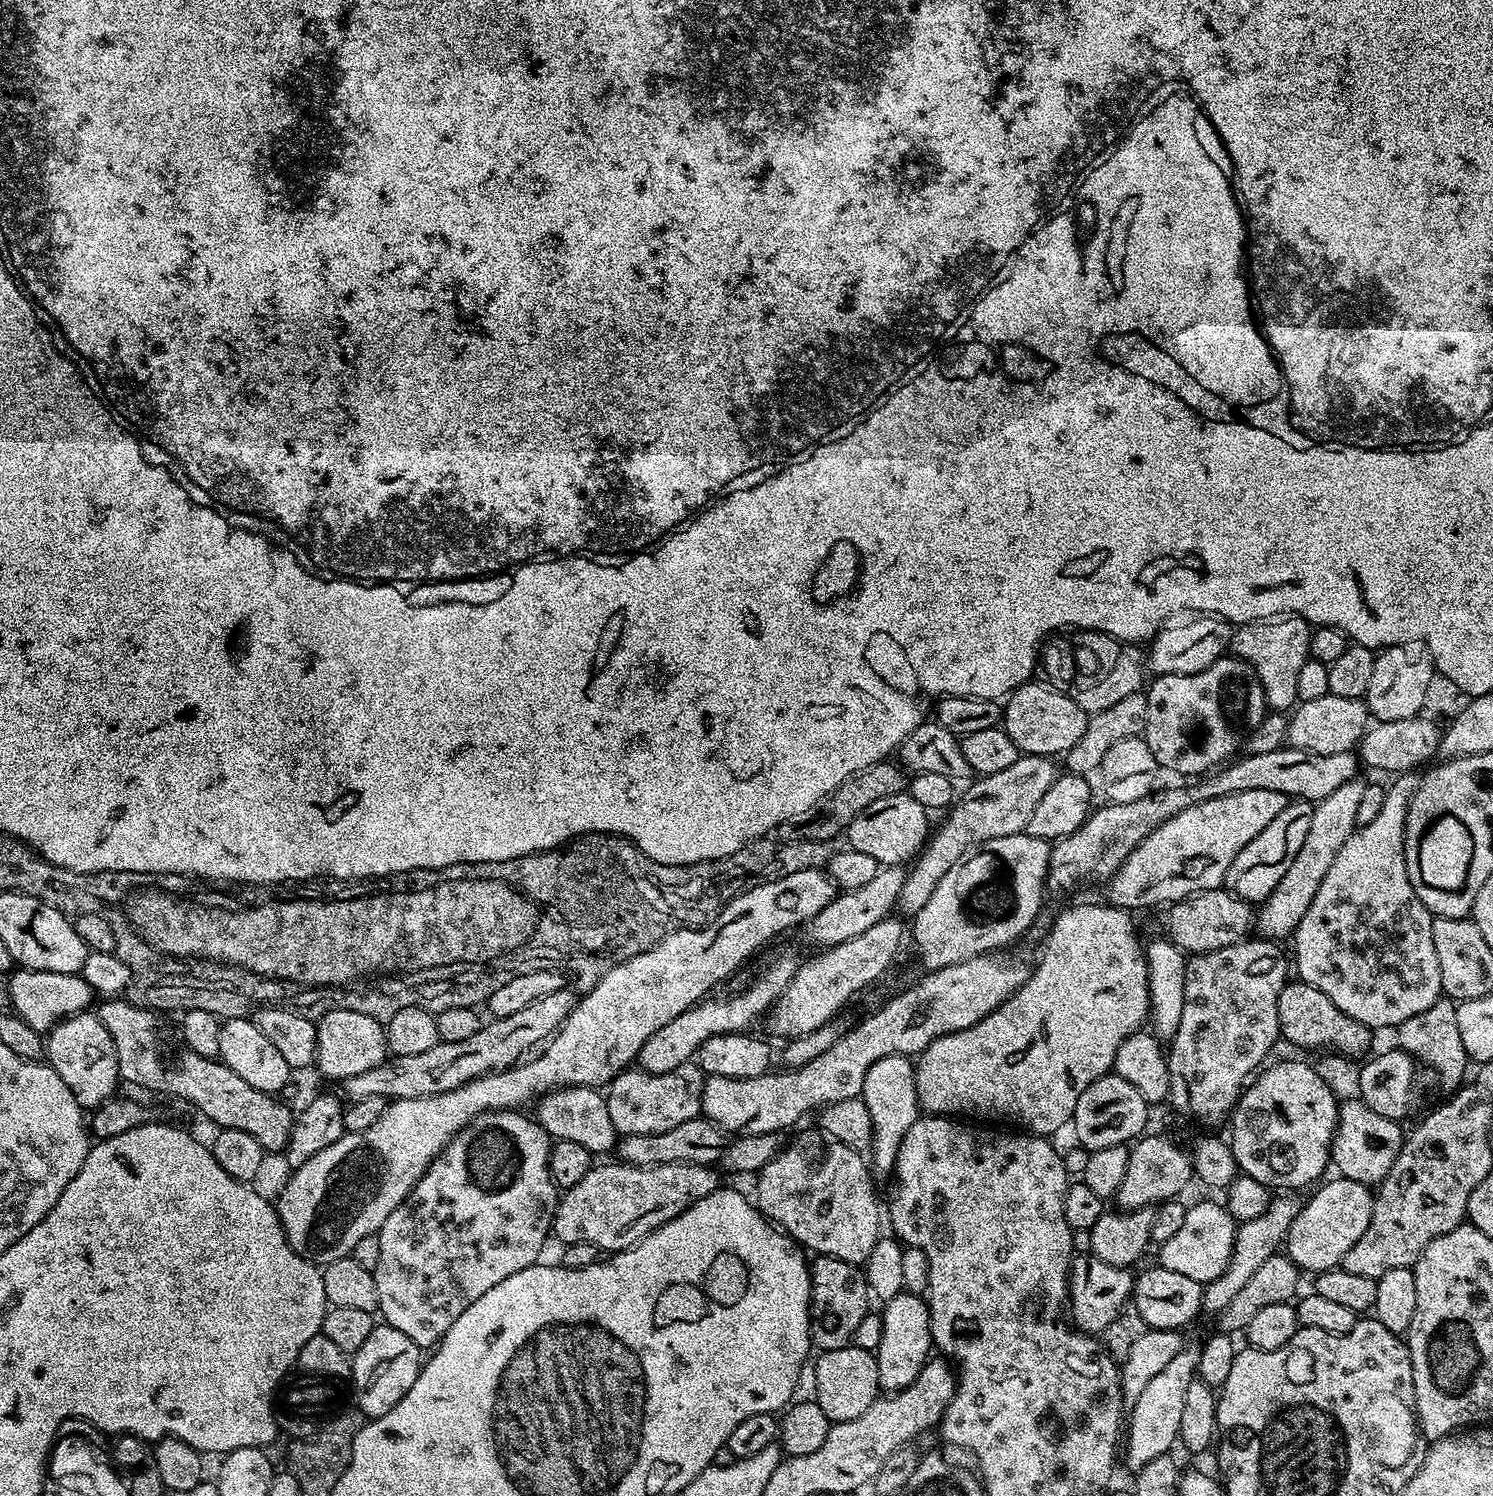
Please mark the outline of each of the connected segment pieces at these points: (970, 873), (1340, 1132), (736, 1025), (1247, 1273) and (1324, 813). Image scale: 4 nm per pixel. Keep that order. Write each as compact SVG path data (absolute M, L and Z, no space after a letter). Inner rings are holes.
M1021 834L1021 835L1018 835L1018 836L1007 836L1007 837L1006 837L1006 838L994 838L994 839L993 839L993 840L984 840L984 841L983 841L983 843L982 843L982 844L980 844L980 845L979 845L979 846L978 846L978 847L977 847L977 848L971 848L971 849L970 849L970 850L969 850L969 851L968 851L968 852L967 852L967 853L966 853L966 854L962 854L962 858L961 858L961 859L960 859L960 860L959 860L959 861L958 861L958 862L954 862L954 866L950 866L950 870L946 870L946 875L944 875L944 877L942 877L942 882L938 882L938 887L936 887L936 889L935 889L935 890L934 890L934 894L930 894L930 902L926 902L926 906L922 906L922 910L918 910L918 911L917 911L917 912L916 912L916 914L915 914L915 916L913 916L913 917L911 917L911 920L910 920L910 940L913 940L913 942L914 942L914 943L916 943L916 956L917 956L917 958L918 958L918 959L920 959L920 964L921 964L921 966L922 966L922 967L921 967L921 969L924 969L924 970L927 970L927 971L929 971L929 972L933 972L933 971L934 971L934 970L938 970L938 969L939 969L939 968L945 968L945 967L946 967L946 966L950 966L950 965L951 965L951 964L957 964L957 963L958 963L958 962L966 962L966 961L967 961L967 960L969 960L969 959L970 959L970 958L974 958L974 957L975 957L975 956L987 956L987 955L989 955L989 954L991 954L991 953L993 953L993 952L995 952L995 951L997 951L997 950L1004 950L1004 949L1007 949L1007 948L1008 948L1008 947L1009 947L1009 946L1012 946L1012 945L1008 945L1008 944L1012 944L1012 943L1014 943L1014 942L1015 942L1015 940L1016 940L1016 939L1018 939L1018 938L1019 938L1019 936L1020 936L1020 935L1022 935L1022 934L1023 934L1023 932L1024 932L1024 931L1026 931L1026 930L1027 930L1027 928L1028 928L1028 927L1030 927L1030 926L1031 926L1031 924L1032 924L1032 923L1034 923L1034 922L1035 922L1035 920L1036 920L1036 915L1038 915L1038 914L1039 914L1039 912L1040 912L1040 903L1042 903L1042 902L1043 902L1043 900L1044 900L1044 896L1045 896L1045 897L1046 897L1046 881L1047 881L1047 878L1048 878L1048 863L1049 863L1049 862L1050 862L1050 856L1051 856L1051 854L1052 854L1052 850L1051 850L1051 847L1050 847L1050 844L1049 844L1049 841L1047 841L1047 840L1043 840L1043 839L1042 839L1042 838L1034 838L1034 837L1033 837L1033 836L1030 836L1030 835L1027 835L1027 834ZM999 872L1001 872L1001 876L1000 876L1000 880L1001 880L1001 882L1002 882L1002 883L1004 883L1004 889L1002 889L1002 890L1001 890L1001 892L1000 892L1000 893L998 893L998 894L997 894L997 896L996 896L996 904L985 904L985 902L984 902L984 901L982 901L982 900L981 900L981 899L982 899L982 898L983 898L983 896L984 896L984 888L983 888L983 886L982 886L982 885L980 885L980 884L988 884L988 883L990 883L990 882L991 882L991 880L992 880L992 876L996 876L996 875L998 875L998 874L999 874Z
M1360 1098L1343 1101L1340 1104L1340 1117L1336 1123L1336 1133L1332 1139L1332 1154L1330 1157L1334 1168L1337 1168L1339 1175L1346 1180L1353 1180L1359 1184L1369 1186L1378 1186L1390 1174L1390 1166L1398 1158L1406 1139L1405 1129L1400 1129L1401 1125L1395 1120L1383 1117L1382 1114L1376 1114L1374 1110L1367 1107Z
M780 952L757 974L756 981L749 988L744 988L733 996L713 995L711 998L701 1000L699 1004L693 1004L691 1008L678 1014L678 1018L666 1022L662 1030L654 1030L654 1034L646 1038L638 1057L639 1067L645 1072L662 1074L666 1070L674 1070L674 1066L689 1063L695 1057L698 1046L702 1046L706 1038L714 1038L714 1034L748 1032L751 1024L759 1016L760 1019L767 1017L772 1011L772 1005L779 1000L786 986L794 978L797 967L798 959L796 960L794 953Z
M1280 1194L1273 1199L1272 1204L1259 1218L1243 1221L1238 1227L1235 1238L1235 1246L1232 1251L1230 1262L1226 1270L1218 1278L1205 1285L1203 1309L1213 1314L1219 1314L1228 1304L1234 1300L1240 1289L1252 1278L1258 1266L1266 1262L1266 1258L1277 1255L1281 1251L1282 1245L1288 1238L1288 1226L1292 1219L1300 1212L1301 1201L1291 1200L1291 1195Z
M1357 778L1346 782L1346 786L1338 786L1330 798L1315 801L1314 819L1310 822L1310 830L1306 834L1306 842L1302 842L1302 850L1298 850L1298 858L1290 862L1290 870L1282 877L1282 882L1274 886L1268 899L1259 905L1254 916L1254 924L1259 935L1264 938L1291 937L1296 927L1302 922L1306 910L1310 910L1310 902L1314 902L1314 894L1318 894L1318 886L1322 886L1322 878L1326 878L1330 866L1334 866L1334 858L1338 858L1338 850L1346 846L1346 838L1355 832L1358 825L1358 806L1362 803L1365 781Z

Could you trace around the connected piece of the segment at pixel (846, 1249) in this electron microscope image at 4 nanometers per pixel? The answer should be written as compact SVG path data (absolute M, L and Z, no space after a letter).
M815 1131L804 1132L793 1140L791 1137L780 1153L760 1169L755 1177L754 1203L771 1223L787 1232L797 1245L803 1246L809 1253L833 1256L842 1258L842 1262L863 1265L864 1260L870 1258L870 1252L874 1250L874 1242L878 1242L882 1235L880 1200L876 1197L875 1186L872 1185L873 1173L861 1153L823 1131Z

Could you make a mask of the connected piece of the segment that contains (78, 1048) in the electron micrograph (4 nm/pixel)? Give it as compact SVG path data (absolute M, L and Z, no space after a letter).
M85 1010L77 1016L68 1016L59 1020L47 1033L48 1056L47 1063L70 1086L70 1094L80 1103L81 1109L95 1110L105 1100L113 1099L117 1095L116 1084L121 1083L118 1070L118 1054L114 1050L114 1042L110 1038L110 1030L102 1026L99 1015Z

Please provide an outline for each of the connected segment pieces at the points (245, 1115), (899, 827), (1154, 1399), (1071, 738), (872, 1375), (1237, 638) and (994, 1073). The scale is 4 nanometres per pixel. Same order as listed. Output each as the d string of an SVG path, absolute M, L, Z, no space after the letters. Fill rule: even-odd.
M220 1063L218 1065L218 1070L214 1072L214 1078L216 1078L216 1088L214 1088L216 1094L210 1096L212 1110L208 1110L203 1119L216 1123L215 1127L217 1129L246 1130L246 1134L254 1134L254 1138L258 1138L258 1142L264 1147L265 1153L283 1153L287 1149L288 1139L292 1133L293 1109L288 1109L280 1101L280 1098L277 1098L275 1095L263 1092L262 1090L254 1090L254 1086L250 1086L250 1082L245 1082L243 1078L238 1078L238 1074L234 1074L234 1070L230 1070L230 1066L226 1066L225 1064Z
M907 792L894 794L890 798L881 798L874 802L850 822L846 830L846 840L854 851L861 851L866 854L869 861L880 866L890 864L907 865L907 860L920 856L922 849L930 839L930 828L928 832L929 809L923 808ZM877 860L877 861L876 861Z
M1170 1362L1172 1368L1166 1366L1168 1372L1172 1372L1172 1376L1168 1376L1168 1372L1162 1370L1164 1376L1155 1375L1151 1379L1150 1384L1146 1386L1146 1390L1142 1391L1140 1397L1131 1405L1130 1415L1126 1420L1126 1448L1128 1444L1128 1450L1123 1451L1122 1460L1128 1463L1128 1468L1132 1474L1140 1473L1148 1463L1154 1461L1159 1456L1167 1456L1173 1450L1172 1447L1177 1447L1180 1439L1180 1427L1182 1426L1182 1414L1180 1408L1176 1408L1176 1404L1172 1404L1172 1408L1168 1408L1168 1400L1176 1400L1176 1396L1180 1396L1180 1380L1176 1380L1176 1368L1184 1368L1184 1364L1173 1364Z
M1043 682L1020 685L1007 697L1006 703L1002 708L1002 727L1021 753L1056 758L1068 752L1070 746L1074 746L1074 742L1086 734L1089 713L1082 711L1069 693L1055 692Z
M849 1346L838 1350L830 1350L829 1352L820 1352L817 1357L814 1399L818 1406L822 1406L828 1421L849 1420L850 1418L858 1418L858 1414L866 1414L866 1410L870 1410L870 1406L882 1392L878 1378L878 1362L875 1355L861 1348Z
M1285 614L1271 620L1256 620L1253 624L1241 624L1233 631L1231 655L1245 660L1255 670L1264 691L1264 702L1269 709L1287 713L1297 703L1298 674L1302 662L1310 659L1308 647L1312 628L1301 616Z
M1107 902L1101 904L1076 904L1068 908L1052 924L1052 933L1048 936L1048 945L1040 956L1040 961L1034 964L1028 980L1016 991L1015 994L998 1010L986 1014L982 1022L974 1022L966 1030L958 1030L954 1034L946 1034L923 1049L920 1061L915 1061L916 1069L916 1096L923 1102L922 1108L925 1113L932 1114L937 1111L936 1104L932 1100L940 1100L939 1115L949 1118L972 1118L968 1116L981 1116L984 1122L1000 1122L1005 1120L1005 1125L1015 1126L1028 1134L1035 1134L1045 1138L1051 1137L1051 1132L1059 1130L1063 1124L1067 1125L1074 1114L1074 1106L1078 1106L1078 1098L1082 1098L1082 1090L1100 1076L1109 1075L1113 1071L1118 1046L1126 1042L1130 1034L1141 1031L1149 1023L1150 1009L1148 1007L1148 958L1145 945L1140 944L1136 937L1136 924L1132 921L1133 913L1126 908L1114 908Z

